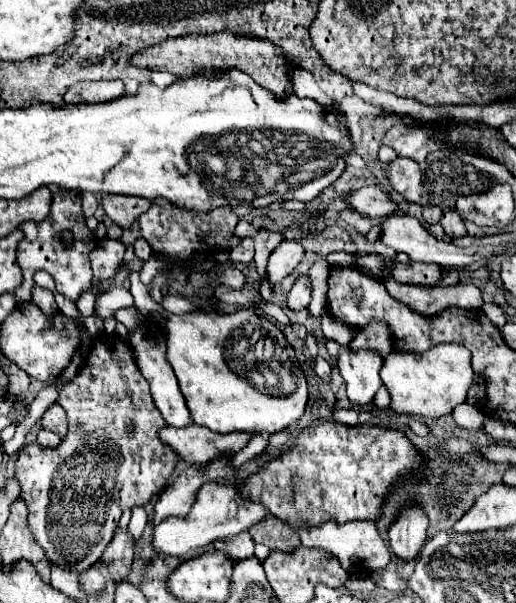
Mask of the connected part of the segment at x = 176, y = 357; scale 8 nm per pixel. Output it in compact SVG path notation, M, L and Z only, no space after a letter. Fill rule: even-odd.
M129 271L131 281L131 295L135 297L135 307L141 311L143 317L153 319L157 317L159 325L167 331L167 359L179 379L181 393L187 401L191 411L191 419L197 425L203 425L215 433L231 433L231 431L247 431L247 433L277 433L291 423L299 421L305 413L307 405L307 383L305 375L301 373L299 363L295 361L295 351L285 343L279 327L265 317L259 317L251 309L239 309L235 313L215 313L215 311L195 311L185 315L169 315L157 305L151 297L147 287L141 283L137 271ZM243 327L243 347L251 347L251 343L259 343L259 347L275 347L285 349L285 367L283 367L283 387L255 387L251 383L255 375L251 375L251 351L247 351L247 367L243 367L243 379L239 379L239 371L227 363L227 335L233 335Z

